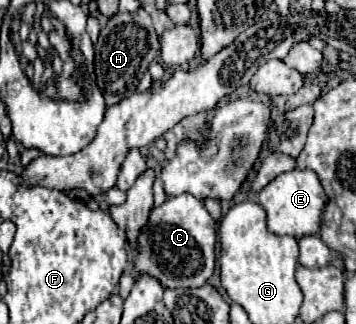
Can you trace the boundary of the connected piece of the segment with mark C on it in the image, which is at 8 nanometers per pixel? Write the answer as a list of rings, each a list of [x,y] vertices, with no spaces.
[[[184,193],[154,207],[150,221],[138,239],[138,257],[132,257],[140,273],[156,277],[164,287],[202,287],[214,273],[216,223],[208,215],[204,201]]]

